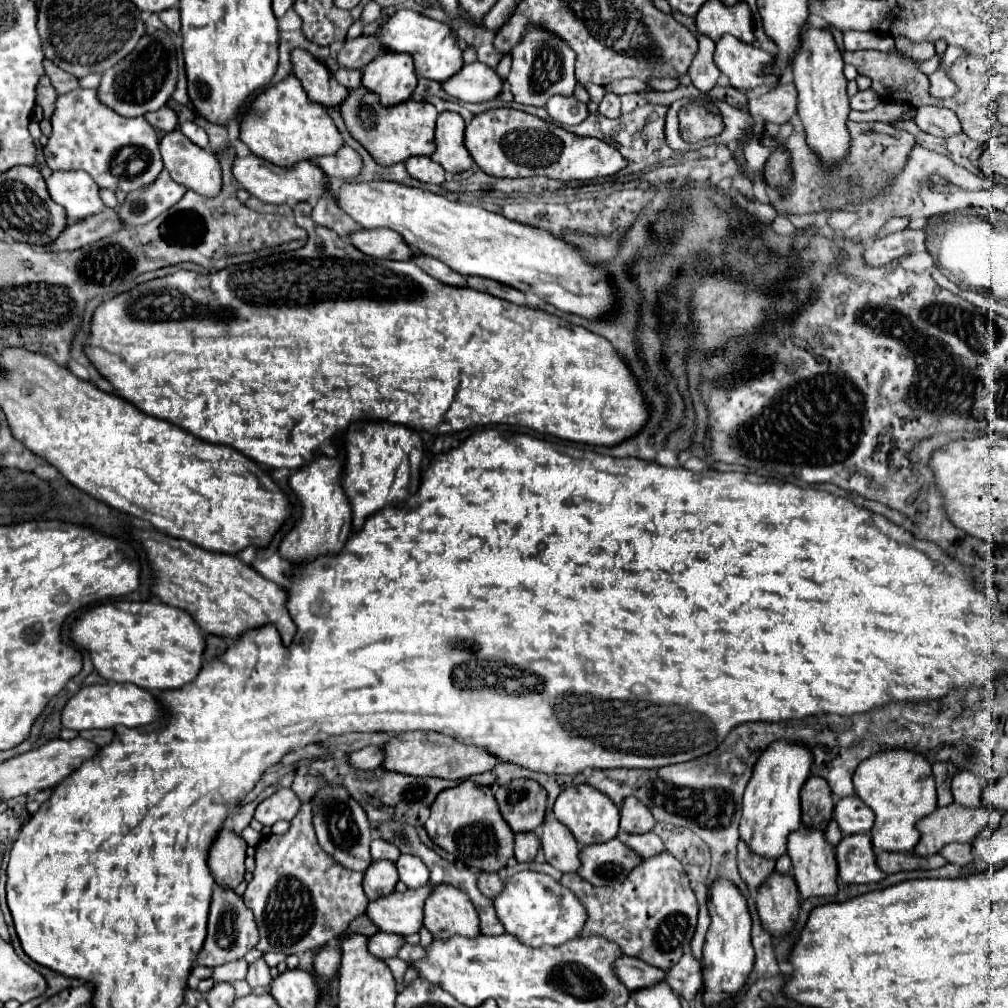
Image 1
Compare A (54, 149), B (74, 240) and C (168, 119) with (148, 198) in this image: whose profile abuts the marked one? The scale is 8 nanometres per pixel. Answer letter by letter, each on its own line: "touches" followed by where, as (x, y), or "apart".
A: touches (146, 185)
B: touches (119, 215)
C: apart

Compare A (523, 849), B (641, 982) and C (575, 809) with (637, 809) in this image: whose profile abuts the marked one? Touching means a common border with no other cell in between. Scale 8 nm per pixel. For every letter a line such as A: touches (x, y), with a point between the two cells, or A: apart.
A: apart
B: apart
C: touches (619, 819)

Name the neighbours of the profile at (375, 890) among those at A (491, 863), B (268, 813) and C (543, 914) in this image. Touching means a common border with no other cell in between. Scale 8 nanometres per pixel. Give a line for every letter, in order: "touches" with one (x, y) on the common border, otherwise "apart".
A: apart
B: apart
C: apart

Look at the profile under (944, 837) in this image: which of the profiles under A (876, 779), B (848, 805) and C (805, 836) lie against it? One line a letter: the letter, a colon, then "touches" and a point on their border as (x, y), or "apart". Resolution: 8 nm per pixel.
A: touches (917, 828)
B: apart
C: apart

